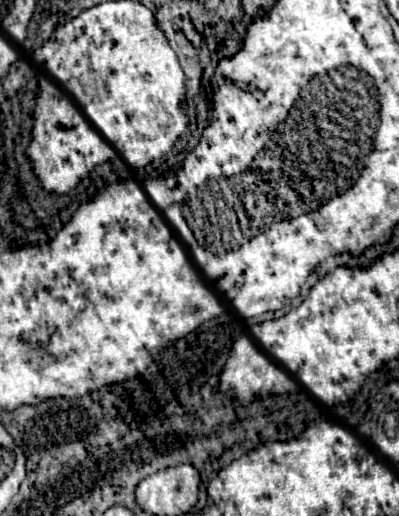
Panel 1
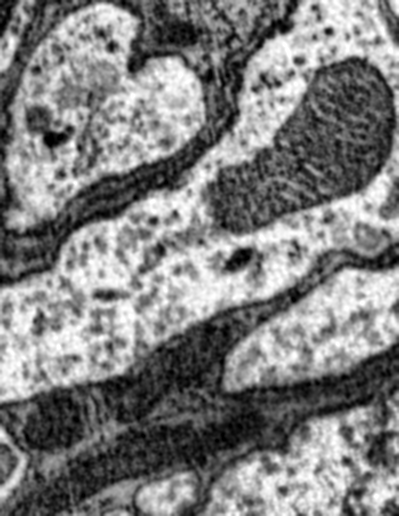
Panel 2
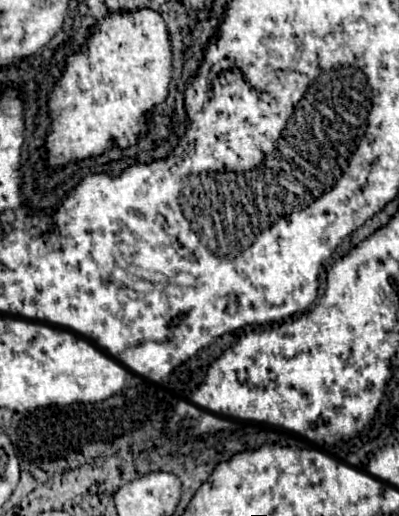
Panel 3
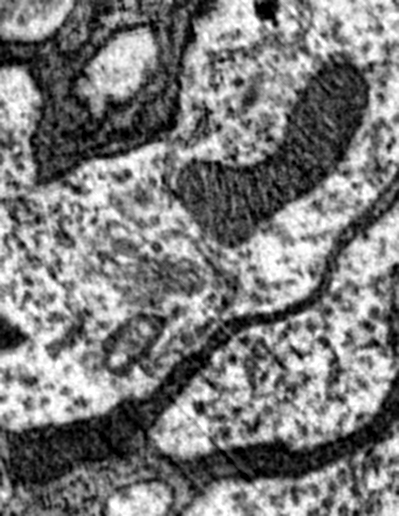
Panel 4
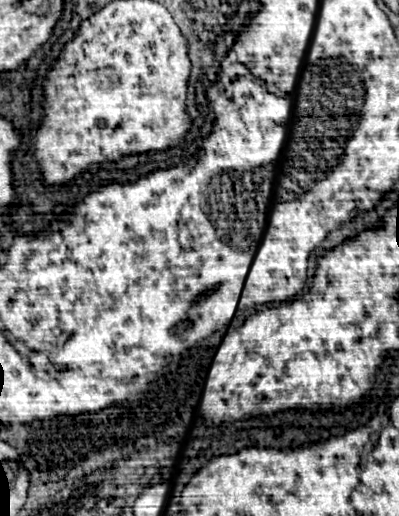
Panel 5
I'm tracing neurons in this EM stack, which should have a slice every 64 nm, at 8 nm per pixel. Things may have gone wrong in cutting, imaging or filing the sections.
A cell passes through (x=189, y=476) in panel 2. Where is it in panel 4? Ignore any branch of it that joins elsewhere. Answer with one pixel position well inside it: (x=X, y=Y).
(x=131, y=513)

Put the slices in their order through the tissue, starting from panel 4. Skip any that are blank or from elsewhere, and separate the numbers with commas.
4, 3, 5, 1, 2

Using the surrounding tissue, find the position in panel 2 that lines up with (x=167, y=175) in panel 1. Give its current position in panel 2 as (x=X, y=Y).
(x=176, y=166)

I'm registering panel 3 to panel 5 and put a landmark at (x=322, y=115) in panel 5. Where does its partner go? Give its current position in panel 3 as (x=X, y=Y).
(x=336, y=125)

